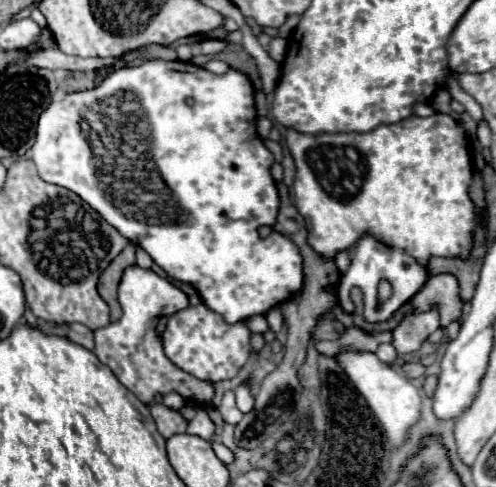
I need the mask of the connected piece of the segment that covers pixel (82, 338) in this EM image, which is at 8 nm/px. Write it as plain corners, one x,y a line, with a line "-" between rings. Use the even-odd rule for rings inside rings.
72,323
66,337
68,337
70,341
86,347
86,349
94,349
94,331
88,329
88,327
82,325
82,323

